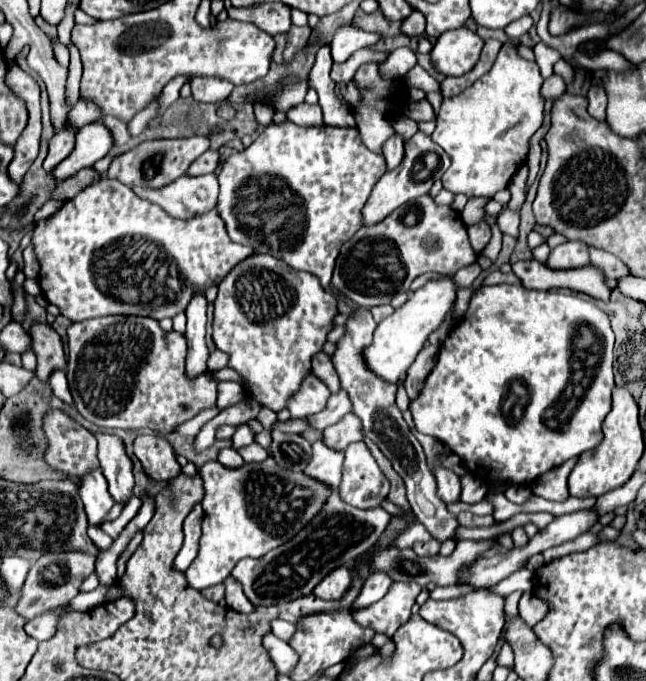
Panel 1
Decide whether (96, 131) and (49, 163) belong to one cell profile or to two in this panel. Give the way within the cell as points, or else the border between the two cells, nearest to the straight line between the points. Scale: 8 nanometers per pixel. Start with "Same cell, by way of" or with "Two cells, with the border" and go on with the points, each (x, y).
Two cells, with the border (51, 173), (74, 150), (75, 137), (77, 136), (75, 131)

